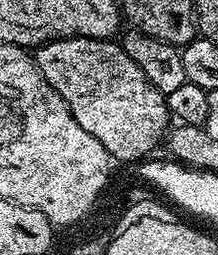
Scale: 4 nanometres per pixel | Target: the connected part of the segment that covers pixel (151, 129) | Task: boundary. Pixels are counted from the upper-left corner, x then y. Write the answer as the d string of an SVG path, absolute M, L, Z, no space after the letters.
M55 39L42 47L34 48L35 66L43 74L43 79L61 98L67 102L71 115L85 129L85 133L97 137L101 145L105 145L112 160L134 164L143 161L152 154L155 146L160 146L165 132L168 130L169 112L166 98L147 80L145 73L137 69L137 65L123 51L118 42L111 39Z

